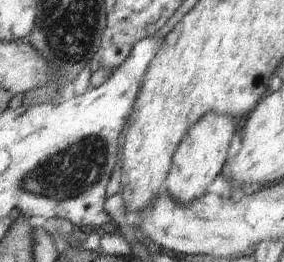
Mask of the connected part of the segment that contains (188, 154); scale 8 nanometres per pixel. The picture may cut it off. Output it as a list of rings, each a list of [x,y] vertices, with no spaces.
[[[206,113],[201,116],[184,133],[173,154],[172,164],[166,177],[167,193],[180,204],[189,203],[205,195],[207,187],[213,183],[217,175],[221,174],[221,169],[227,161],[231,138],[235,134],[235,121],[231,123],[227,117],[218,113]]]

